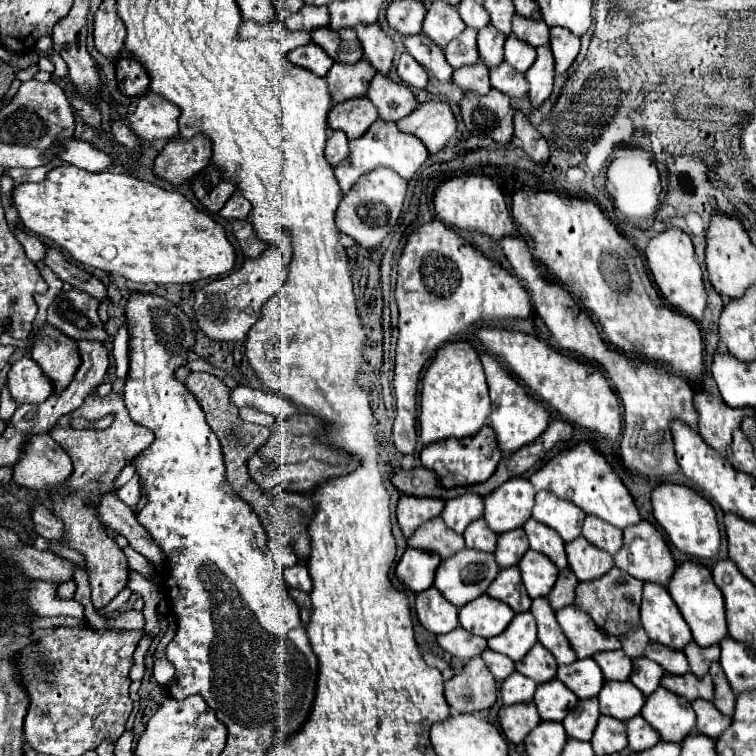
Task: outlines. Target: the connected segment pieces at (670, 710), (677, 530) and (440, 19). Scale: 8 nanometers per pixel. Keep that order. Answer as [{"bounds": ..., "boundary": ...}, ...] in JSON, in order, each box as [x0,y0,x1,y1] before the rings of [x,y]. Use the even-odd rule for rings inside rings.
[{"bounds":[641,687,697,743],"boundary":[[[663,687],[647,697],[641,715],[667,743],[681,743],[695,729],[697,721],[691,703]]]},{"bounds":[651,483,721,559],"boundary":[[[661,483],[657,489],[651,493],[651,503],[653,503],[653,515],[657,523],[663,527],[663,531],[669,535],[671,543],[681,551],[687,553],[695,559],[713,559],[719,551],[721,543],[721,533],[719,525],[715,519],[713,505],[703,499],[699,493],[685,485],[675,485],[675,483]]]},{"bounds":[423,1,465,49],"boundary":[[[435,1],[427,7],[427,15],[423,21],[423,33],[441,49],[445,49],[451,39],[459,37],[463,29],[465,29],[465,23],[459,17],[455,7],[443,1]]]}]

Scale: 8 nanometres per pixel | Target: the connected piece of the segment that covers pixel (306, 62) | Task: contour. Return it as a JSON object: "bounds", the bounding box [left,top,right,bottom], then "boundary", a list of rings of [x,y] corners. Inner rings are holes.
{"bounds":[289,43,335,77],"boundary":[[[307,43],[303,47],[297,47],[289,53],[289,61],[293,65],[305,67],[309,71],[313,71],[317,77],[325,77],[327,71],[333,67],[335,61],[331,61],[331,57],[327,57],[327,53],[323,53],[323,49],[319,49],[315,43]]]}

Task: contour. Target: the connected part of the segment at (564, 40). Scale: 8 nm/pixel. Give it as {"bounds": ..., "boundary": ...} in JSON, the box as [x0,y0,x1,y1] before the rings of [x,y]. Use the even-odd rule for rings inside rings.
{"bounds":[551,27,579,75],"boundary":[[[563,27],[551,29],[551,51],[555,57],[555,75],[563,75],[579,53],[579,39]]]}

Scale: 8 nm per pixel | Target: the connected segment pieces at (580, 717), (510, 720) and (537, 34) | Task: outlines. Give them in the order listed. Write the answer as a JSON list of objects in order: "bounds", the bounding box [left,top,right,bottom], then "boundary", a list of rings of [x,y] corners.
[{"bounds":[563,697,601,741],"boundary":[[[597,697],[583,699],[575,705],[575,709],[571,709],[571,713],[567,713],[567,717],[563,719],[563,727],[571,739],[589,741],[593,737],[599,717],[601,713],[599,713]]]},{"bounds":[499,703,541,745],"boundary":[[[533,703],[527,705],[511,705],[511,707],[503,707],[499,711],[499,723],[503,729],[503,735],[519,745],[525,741],[525,737],[531,733],[533,727],[537,727],[541,723],[539,713],[535,709]]]},{"bounds":[513,15,549,47],"boundary":[[[515,15],[513,17],[513,35],[531,47],[543,47],[549,45],[549,27],[543,25],[543,21],[533,21]]]}]

